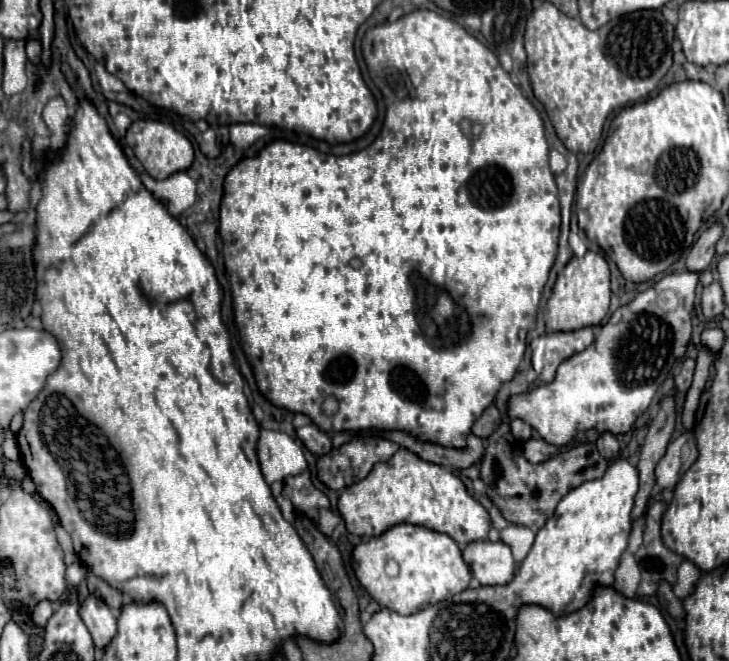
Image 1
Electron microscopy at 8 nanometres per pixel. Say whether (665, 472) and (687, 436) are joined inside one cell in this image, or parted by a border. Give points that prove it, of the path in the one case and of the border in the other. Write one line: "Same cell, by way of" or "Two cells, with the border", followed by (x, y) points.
Same cell, by way of (664, 464)

